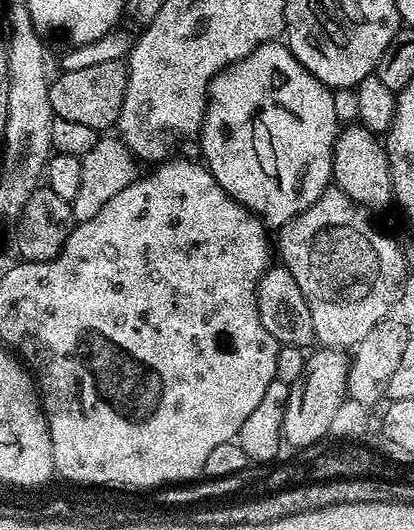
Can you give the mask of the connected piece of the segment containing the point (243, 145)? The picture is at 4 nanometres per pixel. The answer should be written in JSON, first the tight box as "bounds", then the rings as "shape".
{"bounds":[197,39,341,227],"shape":[[[276,39],[273,41],[266,41],[264,45],[259,45],[254,51],[248,55],[245,59],[241,59],[240,61],[233,62],[232,65],[227,66],[227,68],[222,69],[216,77],[211,79],[211,88],[209,90],[209,100],[207,103],[207,110],[205,111],[205,115],[203,116],[203,126],[199,129],[197,134],[197,140],[199,140],[199,145],[203,148],[203,157],[202,160],[205,162],[207,166],[207,170],[211,172],[213,175],[213,179],[217,182],[219,186],[223,188],[225,192],[229,194],[229,196],[234,201],[240,201],[244,207],[249,210],[251,214],[258,217],[260,221],[263,222],[264,225],[268,227],[282,227],[285,223],[289,223],[295,217],[306,214],[306,209],[309,211],[315,209],[315,204],[317,203],[317,199],[321,199],[328,192],[329,186],[332,184],[331,180],[331,164],[333,163],[333,147],[335,146],[335,139],[339,136],[339,130],[341,128],[341,122],[337,119],[337,110],[333,108],[333,99],[335,98],[334,92],[328,89],[327,86],[322,85],[322,83],[312,75],[309,71],[305,71],[305,67],[301,67],[301,63],[297,58],[291,53],[291,50],[287,48],[286,44],[282,40]]]}

